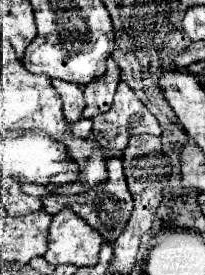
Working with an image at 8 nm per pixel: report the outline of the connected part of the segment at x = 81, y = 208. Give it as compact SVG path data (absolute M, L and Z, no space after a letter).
M108 158L108 180L104 180L104 184L96 184L96 188L82 192L82 194L74 194L74 196L58 196L58 194L48 194L46 198L42 198L42 208L48 214L56 214L62 208L72 208L84 222L88 222L92 228L96 228L106 240L116 240L118 234L124 230L128 216L132 212L132 196L128 192L126 186L126 178L124 178L124 168L122 168L122 158Z

